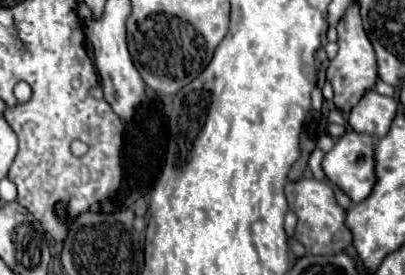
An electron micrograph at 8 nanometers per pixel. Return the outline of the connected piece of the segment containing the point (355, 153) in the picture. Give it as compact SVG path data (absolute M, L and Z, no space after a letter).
M347 132L343 134L337 144L325 154L325 160L323 160L323 170L325 170L325 176L341 186L349 198L353 202L363 202L371 192L373 192L373 186L377 182L377 176L375 176L375 142L371 136L367 134L357 134L357 132Z

